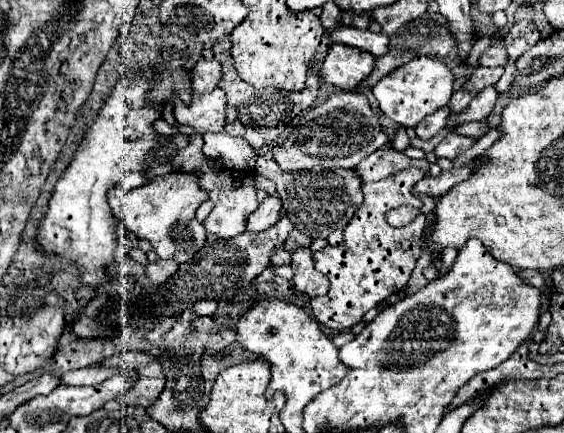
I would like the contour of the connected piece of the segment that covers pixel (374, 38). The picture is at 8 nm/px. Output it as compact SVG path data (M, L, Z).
M337 27L329 33L329 37L337 43L345 43L345 45L369 51L375 57L385 55L389 45L389 39L385 33L373 33L369 29L357 29L357 27Z

